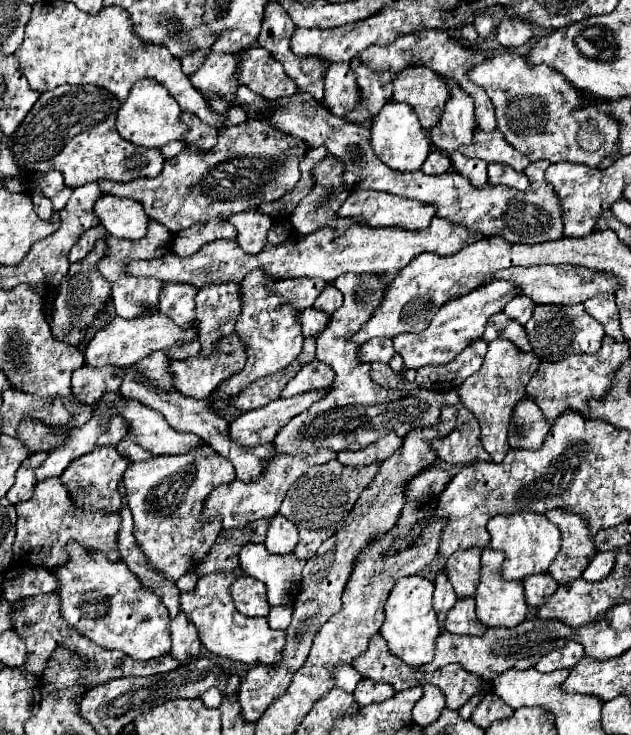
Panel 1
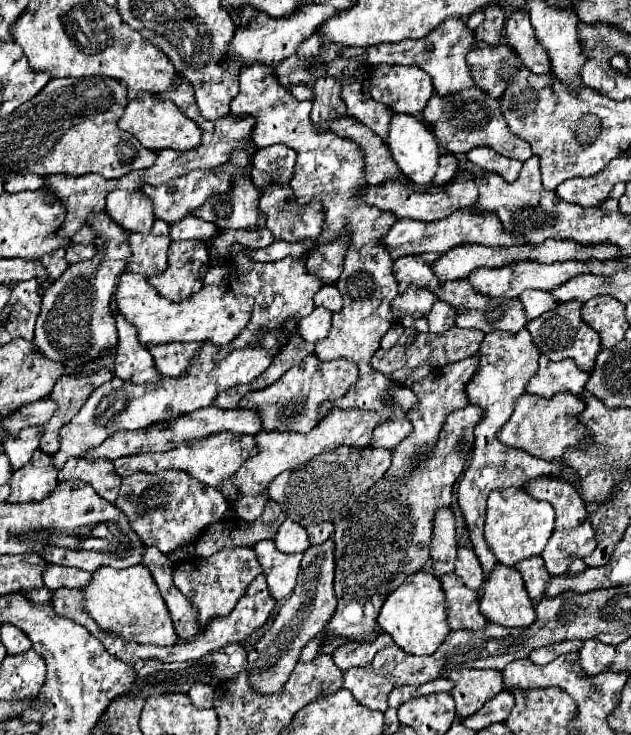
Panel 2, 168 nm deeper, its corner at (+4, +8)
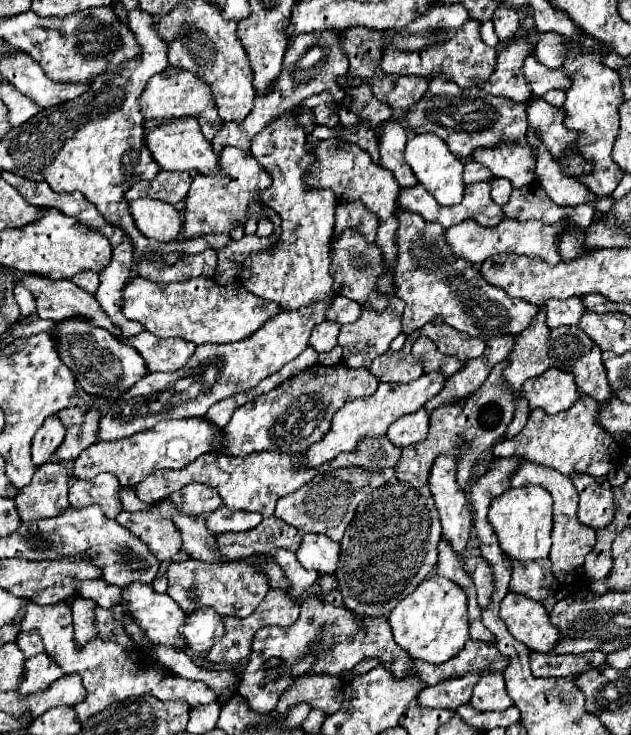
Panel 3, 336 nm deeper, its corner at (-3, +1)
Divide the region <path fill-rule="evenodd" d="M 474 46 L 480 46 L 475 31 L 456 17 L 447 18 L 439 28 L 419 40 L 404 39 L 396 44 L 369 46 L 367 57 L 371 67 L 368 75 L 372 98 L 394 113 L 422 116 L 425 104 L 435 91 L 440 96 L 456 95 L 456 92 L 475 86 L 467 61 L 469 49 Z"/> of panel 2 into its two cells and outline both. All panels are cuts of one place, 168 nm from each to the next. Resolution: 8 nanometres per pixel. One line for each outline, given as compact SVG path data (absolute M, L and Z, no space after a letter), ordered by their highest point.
M450 17L444 20L439 28L435 28L435 31L419 40L404 39L396 44L369 46L367 57L370 65L417 66L430 76L434 90L440 96L456 95L456 92L475 86L467 61L469 49L473 49L474 46L480 46L475 31L470 30L464 20Z
M371 65L368 75L369 91L374 101L384 104L394 113L422 116L425 104L435 92L430 76L417 66Z

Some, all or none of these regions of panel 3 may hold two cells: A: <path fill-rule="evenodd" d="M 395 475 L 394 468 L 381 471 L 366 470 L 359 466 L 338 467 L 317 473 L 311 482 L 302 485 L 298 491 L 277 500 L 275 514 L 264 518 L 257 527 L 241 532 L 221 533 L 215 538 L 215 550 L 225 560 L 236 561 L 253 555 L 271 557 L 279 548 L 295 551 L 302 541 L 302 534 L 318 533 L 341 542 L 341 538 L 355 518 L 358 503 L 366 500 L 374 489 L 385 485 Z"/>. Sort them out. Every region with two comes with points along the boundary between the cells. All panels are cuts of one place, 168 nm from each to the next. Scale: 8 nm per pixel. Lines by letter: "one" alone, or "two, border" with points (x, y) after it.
A: two, border (274, 515), (281, 517), (288, 524), (292, 524), (302, 533)

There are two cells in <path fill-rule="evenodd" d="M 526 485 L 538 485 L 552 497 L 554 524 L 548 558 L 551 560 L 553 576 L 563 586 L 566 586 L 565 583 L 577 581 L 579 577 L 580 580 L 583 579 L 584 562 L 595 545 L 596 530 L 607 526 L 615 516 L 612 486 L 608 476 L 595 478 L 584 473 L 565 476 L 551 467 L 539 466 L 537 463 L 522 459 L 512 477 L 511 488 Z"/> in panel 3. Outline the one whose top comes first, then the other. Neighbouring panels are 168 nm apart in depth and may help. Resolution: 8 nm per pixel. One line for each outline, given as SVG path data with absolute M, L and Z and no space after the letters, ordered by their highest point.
M522 459L512 477L511 488L521 488L526 485L538 485L552 497L554 524L552 546L548 558L551 560L553 576L563 586L566 586L565 583L577 581L579 577L580 580L583 579L584 562L595 545L596 530L581 523L578 519L578 494L569 476L559 474L559 471L552 470L551 467L539 466L537 463Z
M573 473L569 480L578 494L578 519L593 530L611 523L615 516L612 486L608 476L595 478L584 473Z

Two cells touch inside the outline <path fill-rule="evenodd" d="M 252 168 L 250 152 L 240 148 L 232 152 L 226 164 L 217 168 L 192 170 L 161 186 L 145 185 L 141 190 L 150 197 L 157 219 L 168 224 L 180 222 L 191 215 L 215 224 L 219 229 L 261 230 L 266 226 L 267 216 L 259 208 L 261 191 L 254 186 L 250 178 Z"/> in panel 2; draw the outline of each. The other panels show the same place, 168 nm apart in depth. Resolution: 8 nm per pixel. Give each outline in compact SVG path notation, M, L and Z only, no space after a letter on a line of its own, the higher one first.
M240 148L232 152L230 160L226 164L221 164L217 168L192 170L192 172L165 182L161 186L145 185L141 190L150 197L157 219L164 220L164 222L172 225L180 222L180 220L187 219L190 212L201 208L204 201L208 200L210 196L225 195L228 191L231 191L235 179L250 175L252 168L250 152Z
M247 175L235 179L231 191L228 191L225 195L210 196L208 200L204 201L201 208L191 211L190 215L215 224L219 229L231 229L232 231L239 229L261 230L266 226L267 216L259 208L261 191L254 186L250 177L250 175Z

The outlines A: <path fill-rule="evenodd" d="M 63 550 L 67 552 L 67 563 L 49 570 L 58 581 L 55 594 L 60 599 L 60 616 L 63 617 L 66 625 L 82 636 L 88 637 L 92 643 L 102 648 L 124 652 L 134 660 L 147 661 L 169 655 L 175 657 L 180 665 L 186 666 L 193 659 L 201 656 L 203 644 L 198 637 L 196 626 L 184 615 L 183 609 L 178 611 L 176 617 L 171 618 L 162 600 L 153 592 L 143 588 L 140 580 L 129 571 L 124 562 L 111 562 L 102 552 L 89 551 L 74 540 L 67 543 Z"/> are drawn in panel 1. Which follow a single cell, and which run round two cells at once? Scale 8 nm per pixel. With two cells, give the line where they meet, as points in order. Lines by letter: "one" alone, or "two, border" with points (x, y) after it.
A: two, border (171, 618), (168, 621), (171, 641), (169, 654)

